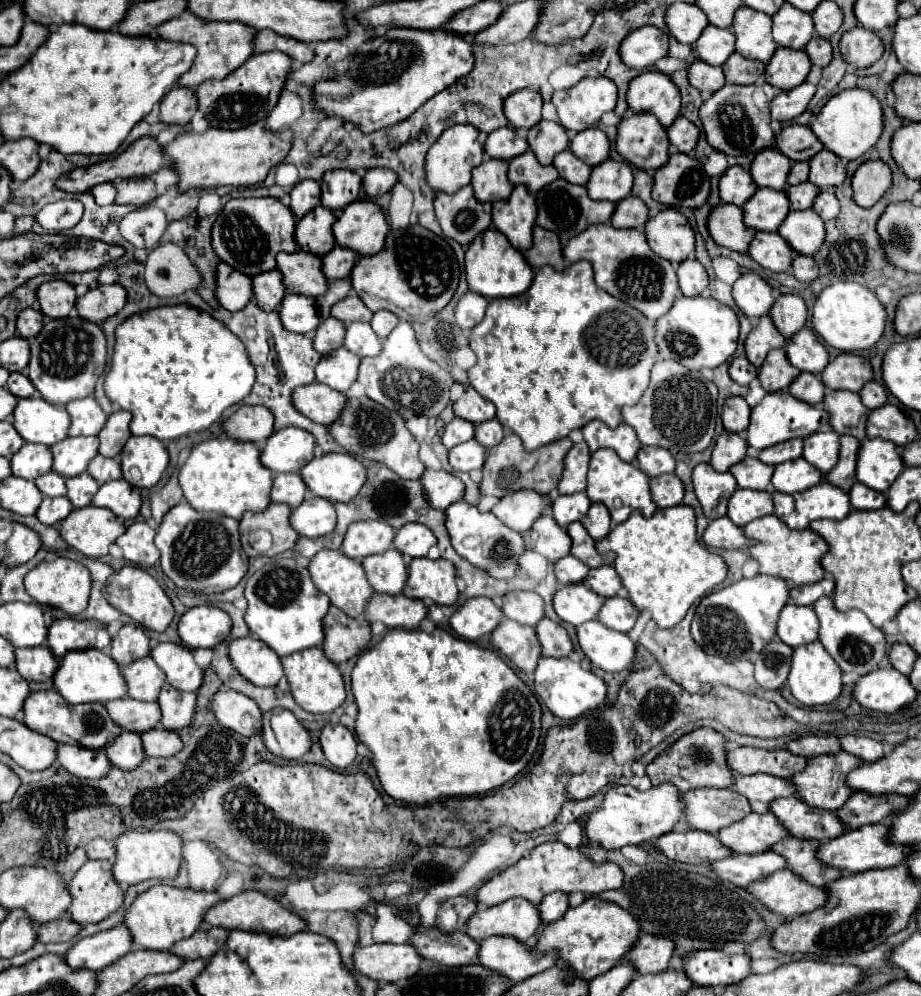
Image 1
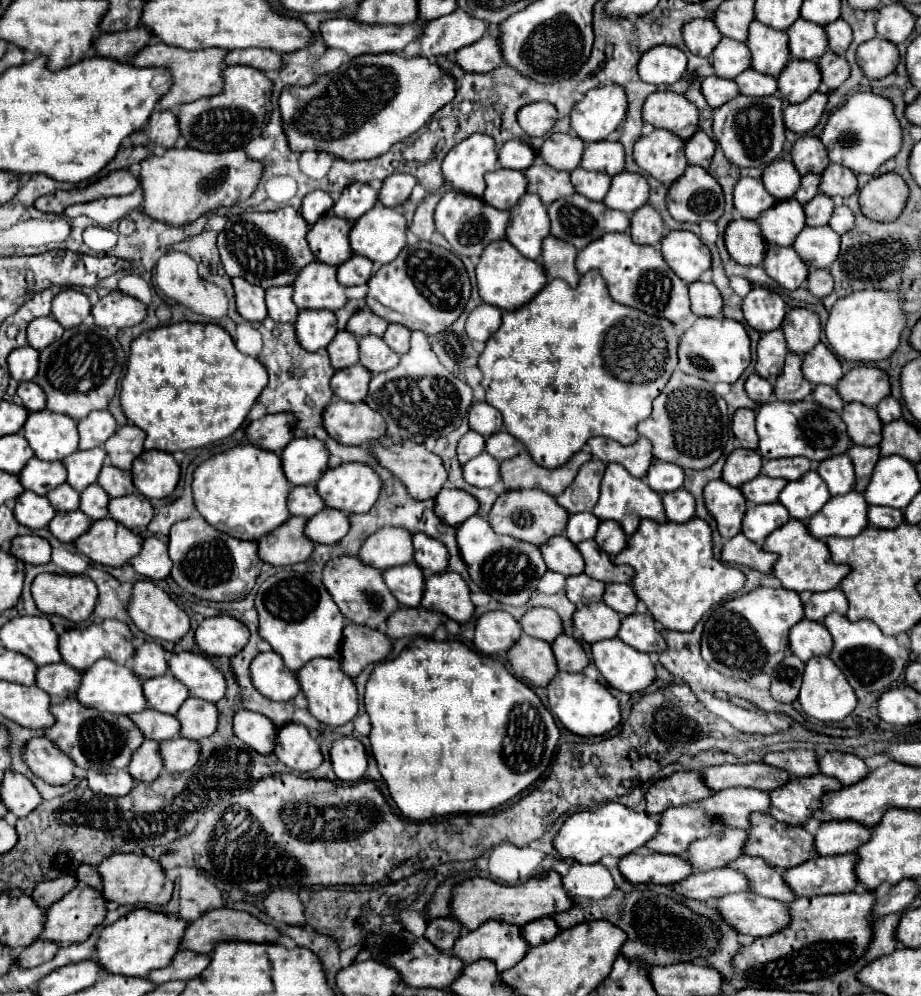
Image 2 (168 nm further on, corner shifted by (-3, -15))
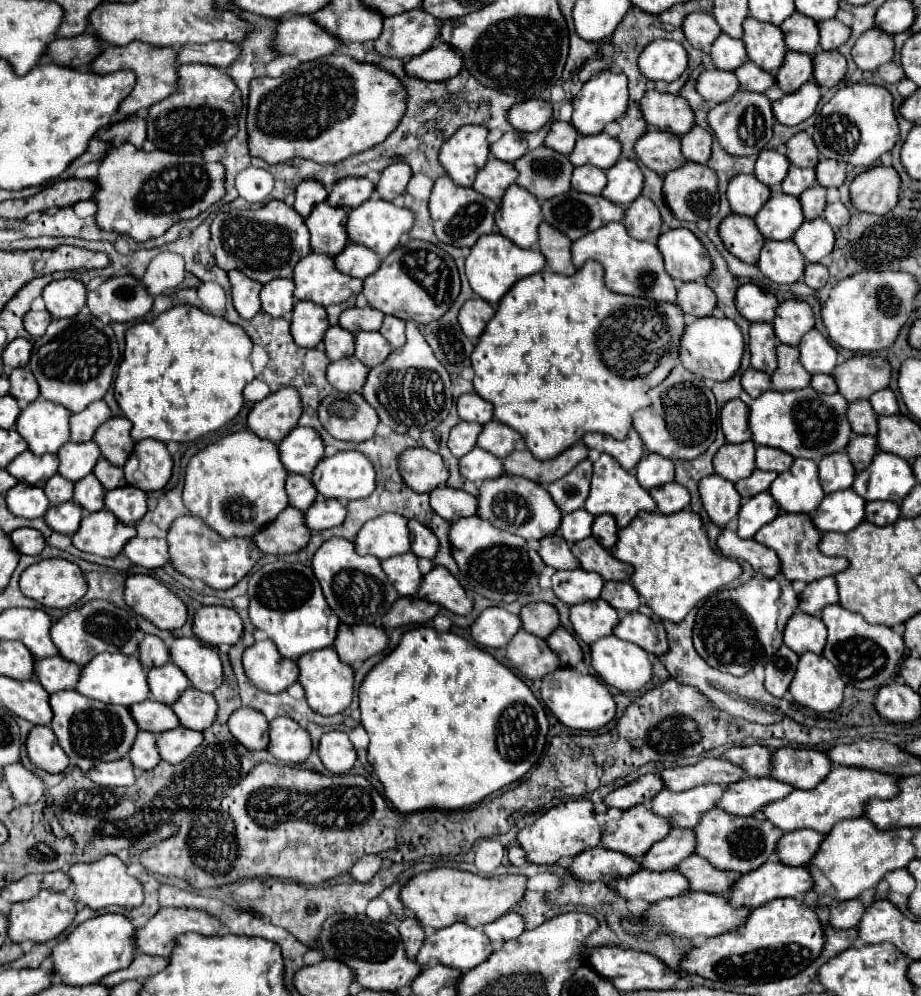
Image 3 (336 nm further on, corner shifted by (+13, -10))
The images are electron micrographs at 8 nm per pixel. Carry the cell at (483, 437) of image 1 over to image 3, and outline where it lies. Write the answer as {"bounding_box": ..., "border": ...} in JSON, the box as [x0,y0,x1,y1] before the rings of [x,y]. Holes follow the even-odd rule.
{"bounding_box":[478,419,522,459],"border":[[[496,419],[486,423],[478,437],[478,447],[486,449],[502,459],[506,455],[510,455],[516,449],[516,445],[520,445],[520,443],[522,443],[522,437],[518,435],[518,431],[510,429],[508,425],[498,423]]]}

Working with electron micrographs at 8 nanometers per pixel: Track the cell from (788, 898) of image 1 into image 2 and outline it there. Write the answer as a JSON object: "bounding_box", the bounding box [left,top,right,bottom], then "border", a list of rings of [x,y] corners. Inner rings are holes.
{"bounding_box":[718,892,788,936],"border":[[[738,892],[720,898],[718,910],[742,936],[768,936],[788,924],[788,906],[756,892]]]}

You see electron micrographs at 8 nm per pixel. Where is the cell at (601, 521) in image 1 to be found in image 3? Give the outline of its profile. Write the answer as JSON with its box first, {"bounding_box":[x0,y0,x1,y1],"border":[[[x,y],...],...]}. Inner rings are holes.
{"bounding_box":[592,515,618,549],"border":[[[600,515],[596,517],[594,521],[594,527],[592,527],[592,535],[608,549],[612,549],[618,541],[618,525],[616,525],[616,519],[612,515]]]}

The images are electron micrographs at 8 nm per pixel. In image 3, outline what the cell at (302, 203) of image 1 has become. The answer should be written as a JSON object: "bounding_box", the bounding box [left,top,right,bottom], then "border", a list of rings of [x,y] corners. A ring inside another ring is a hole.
{"bounding_box":[294,181,328,217],"border":[[[302,181],[298,187],[296,187],[296,201],[294,201],[294,209],[302,215],[302,217],[308,217],[312,213],[312,209],[326,201],[328,197],[328,191],[324,189],[324,185],[320,181]]]}

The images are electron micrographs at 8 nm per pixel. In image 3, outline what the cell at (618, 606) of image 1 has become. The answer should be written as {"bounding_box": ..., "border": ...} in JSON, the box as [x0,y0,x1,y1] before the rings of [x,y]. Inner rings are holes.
{"bounding_box":[614,613,668,655],"border":[[[626,613],[614,629],[614,635],[648,649],[652,655],[664,655],[668,651],[668,639],[664,625],[660,623],[660,631],[654,621],[642,613]]]}

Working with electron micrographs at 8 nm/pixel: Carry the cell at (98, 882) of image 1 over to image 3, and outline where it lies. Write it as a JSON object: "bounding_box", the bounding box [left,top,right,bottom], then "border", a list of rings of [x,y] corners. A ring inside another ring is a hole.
{"bounding_box":[8,889,76,943],"border":[[[42,889],[34,899],[10,905],[10,911],[8,911],[8,939],[14,941],[14,943],[22,943],[22,941],[44,943],[44,941],[56,939],[72,923],[74,915],[76,915],[76,907],[74,907],[72,899],[68,899],[64,893],[52,893],[52,891]]]}

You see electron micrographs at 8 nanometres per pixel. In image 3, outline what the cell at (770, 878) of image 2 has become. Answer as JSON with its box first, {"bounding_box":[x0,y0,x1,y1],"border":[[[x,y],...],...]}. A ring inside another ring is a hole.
{"bounding_box":[674,855,734,895],"border":[[[698,855],[684,859],[684,863],[680,863],[680,867],[674,867],[674,871],[688,875],[688,883],[690,883],[688,891],[708,891],[712,895],[726,895],[730,885],[734,883],[728,871],[714,869],[708,861],[704,861]]]}

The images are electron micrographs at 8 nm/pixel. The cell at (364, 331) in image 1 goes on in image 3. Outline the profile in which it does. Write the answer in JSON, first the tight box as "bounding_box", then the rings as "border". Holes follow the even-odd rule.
{"bounding_box":[354,331,392,367],"border":[[[360,331],[356,335],[356,351],[354,355],[366,365],[366,367],[376,367],[380,365],[390,353],[392,353],[392,345],[380,335],[380,333],[366,333],[366,331]]]}

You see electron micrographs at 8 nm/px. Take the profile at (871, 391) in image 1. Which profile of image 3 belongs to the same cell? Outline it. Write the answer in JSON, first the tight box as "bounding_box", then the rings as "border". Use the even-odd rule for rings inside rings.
{"bounding_box":[870,389,900,415],"border":[[[882,389],[882,391],[874,393],[870,397],[870,403],[878,415],[898,415],[900,413],[898,401],[896,401],[896,395],[892,389]]]}

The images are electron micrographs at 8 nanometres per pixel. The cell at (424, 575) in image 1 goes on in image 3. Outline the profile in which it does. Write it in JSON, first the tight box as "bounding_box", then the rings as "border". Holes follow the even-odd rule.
{"bounding_box":[418,567,474,615],"border":[[[434,567],[428,575],[424,575],[418,597],[442,605],[456,615],[468,615],[474,607],[464,587],[446,567]]]}

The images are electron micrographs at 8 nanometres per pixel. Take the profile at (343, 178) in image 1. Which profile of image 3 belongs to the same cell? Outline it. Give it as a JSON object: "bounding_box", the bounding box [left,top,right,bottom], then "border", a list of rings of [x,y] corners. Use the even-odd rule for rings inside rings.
{"bounding_box":[328,177,376,209],"border":[[[346,177],[336,183],[336,187],[328,195],[328,203],[332,207],[346,207],[354,209],[376,191],[376,185],[366,177]]]}

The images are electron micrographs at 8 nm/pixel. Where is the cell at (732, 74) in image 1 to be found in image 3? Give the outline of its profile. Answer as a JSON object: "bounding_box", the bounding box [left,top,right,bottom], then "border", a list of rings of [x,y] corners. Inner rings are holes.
{"bounding_box":[734,61,776,93],"border":[[[746,61],[746,63],[744,63],[742,67],[738,67],[734,73],[736,73],[738,81],[740,81],[740,87],[746,89],[746,91],[764,93],[766,89],[770,89],[770,87],[776,83],[776,79],[774,79],[770,73],[766,73],[764,69],[756,67],[752,61]]]}

